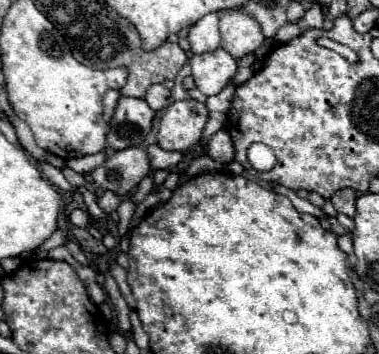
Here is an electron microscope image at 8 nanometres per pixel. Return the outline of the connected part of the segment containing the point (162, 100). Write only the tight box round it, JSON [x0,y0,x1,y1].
[144,83,170,111]

